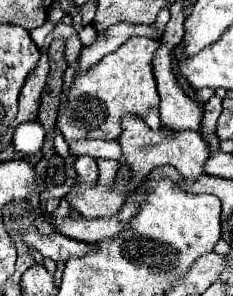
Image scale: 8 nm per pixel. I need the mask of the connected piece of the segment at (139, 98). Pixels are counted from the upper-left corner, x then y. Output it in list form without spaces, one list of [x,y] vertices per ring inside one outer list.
[[[129,38],[129,40],[127,40],[119,50],[115,50],[115,52],[111,52],[111,54],[103,56],[103,58],[101,58],[101,62],[97,62],[95,66],[91,66],[89,70],[81,72],[81,74],[77,74],[77,76],[75,76],[75,80],[71,82],[71,86],[67,88],[67,110],[65,110],[65,114],[61,114],[61,116],[65,116],[65,120],[57,120],[57,128],[61,130],[63,138],[65,138],[67,142],[71,142],[71,140],[79,140],[79,138],[115,140],[115,138],[119,136],[119,132],[121,132],[121,128],[119,128],[121,118],[123,118],[123,116],[127,116],[127,114],[137,114],[137,116],[141,116],[141,118],[145,120],[145,124],[147,124],[151,130],[159,130],[159,128],[161,128],[161,120],[159,120],[159,94],[157,94],[157,88],[155,88],[153,66],[151,66],[151,60],[153,60],[153,54],[155,54],[155,50],[157,50],[157,48],[159,48],[159,40],[153,40],[153,38]]]

